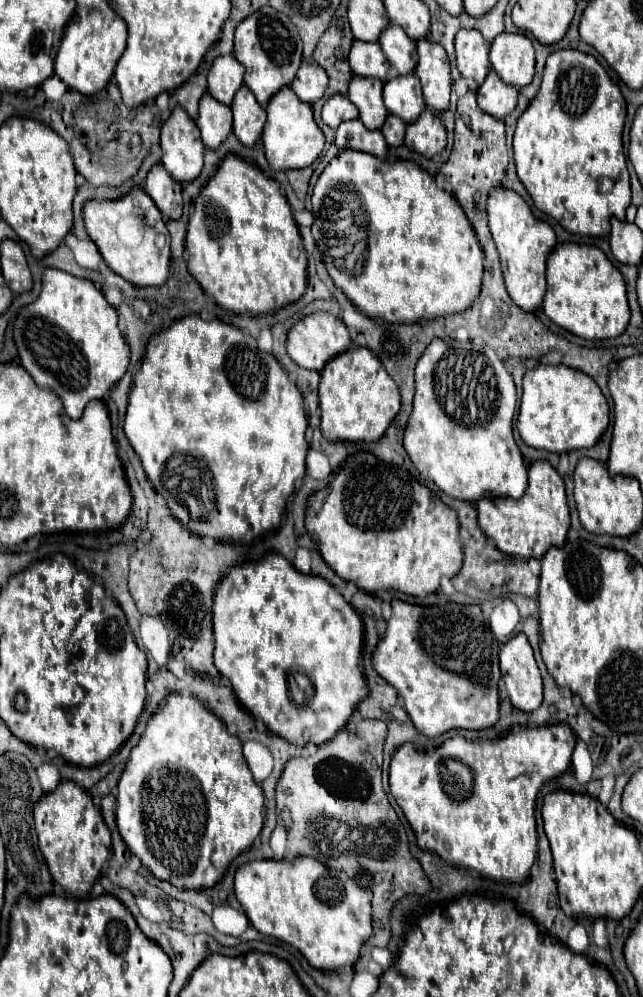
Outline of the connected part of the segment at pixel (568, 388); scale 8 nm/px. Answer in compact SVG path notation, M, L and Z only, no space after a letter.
M538 364L524 374L524 394L518 412L518 432L532 448L548 452L570 452L578 448L592 448L610 424L608 402L598 384L564 364Z

